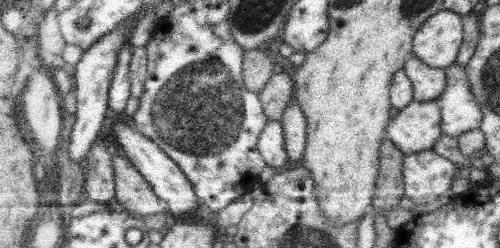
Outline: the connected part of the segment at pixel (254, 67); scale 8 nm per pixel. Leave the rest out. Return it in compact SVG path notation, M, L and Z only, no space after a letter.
M270 49L243 51L244 86L259 95L273 75L274 55Z

